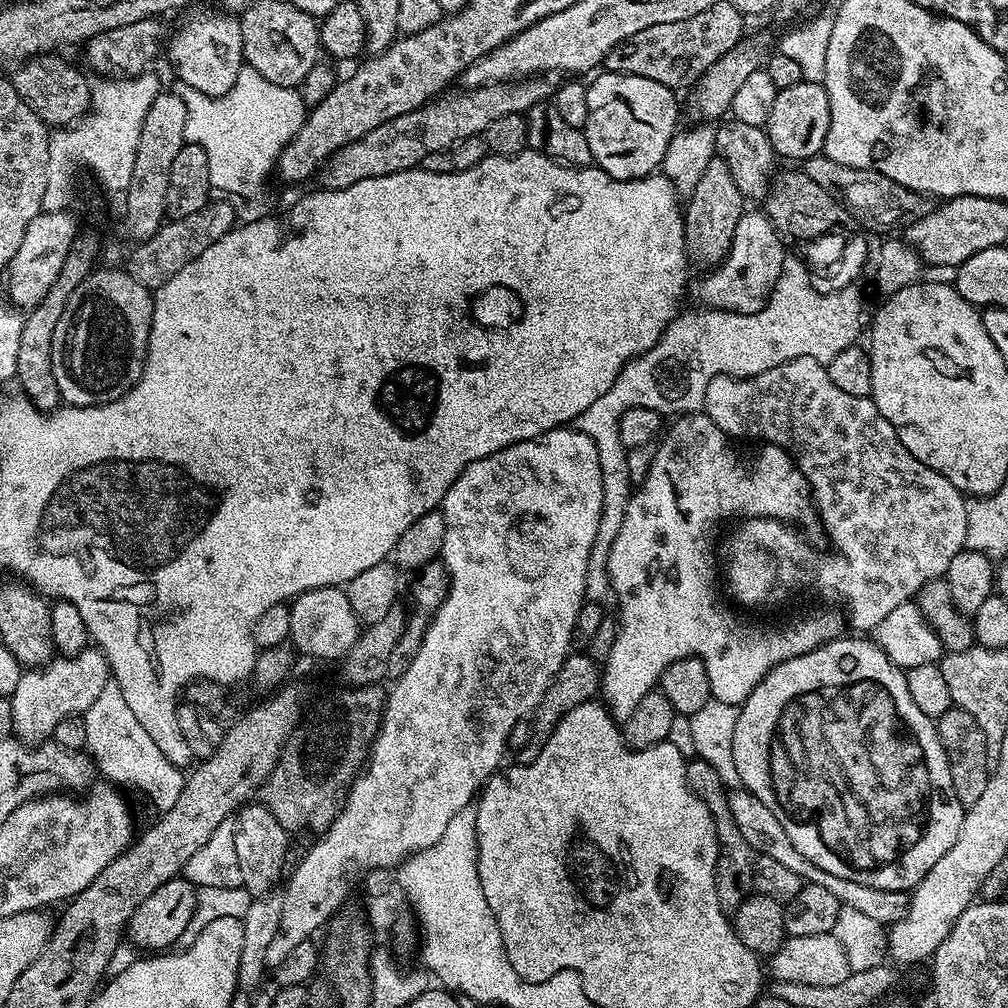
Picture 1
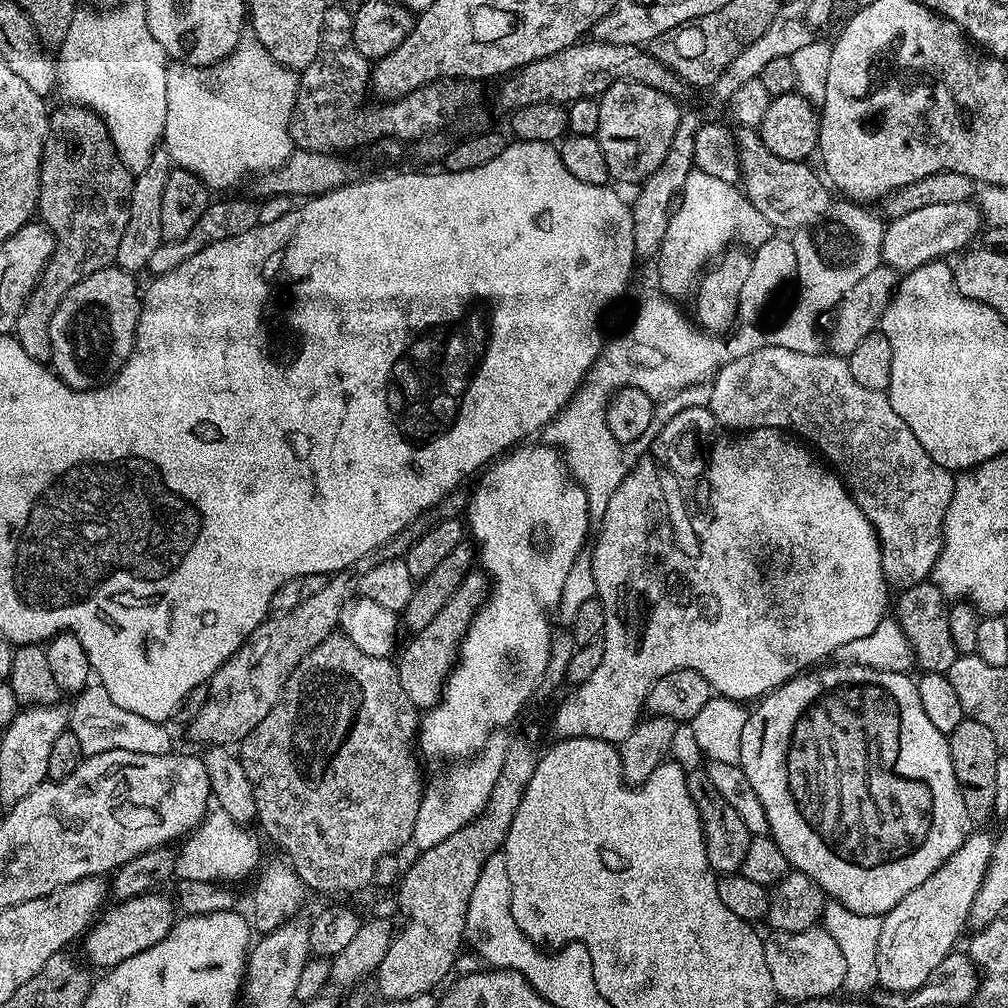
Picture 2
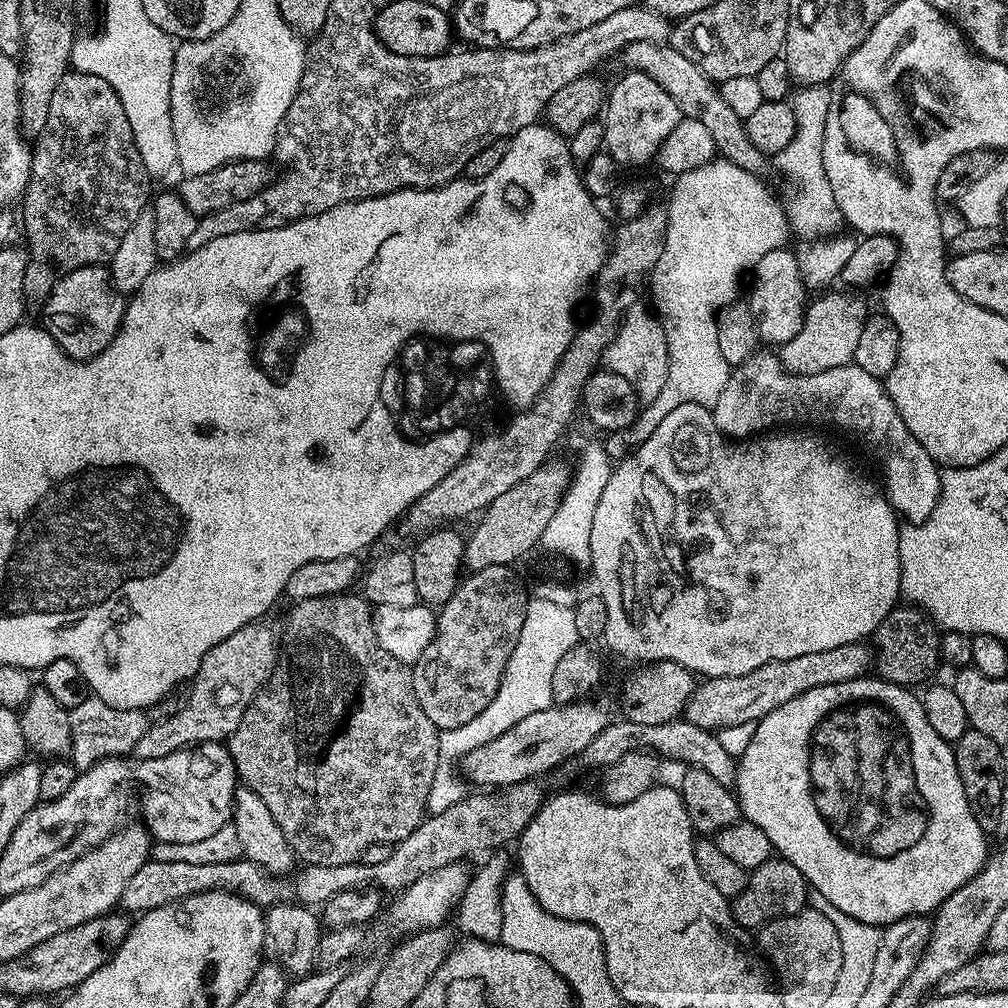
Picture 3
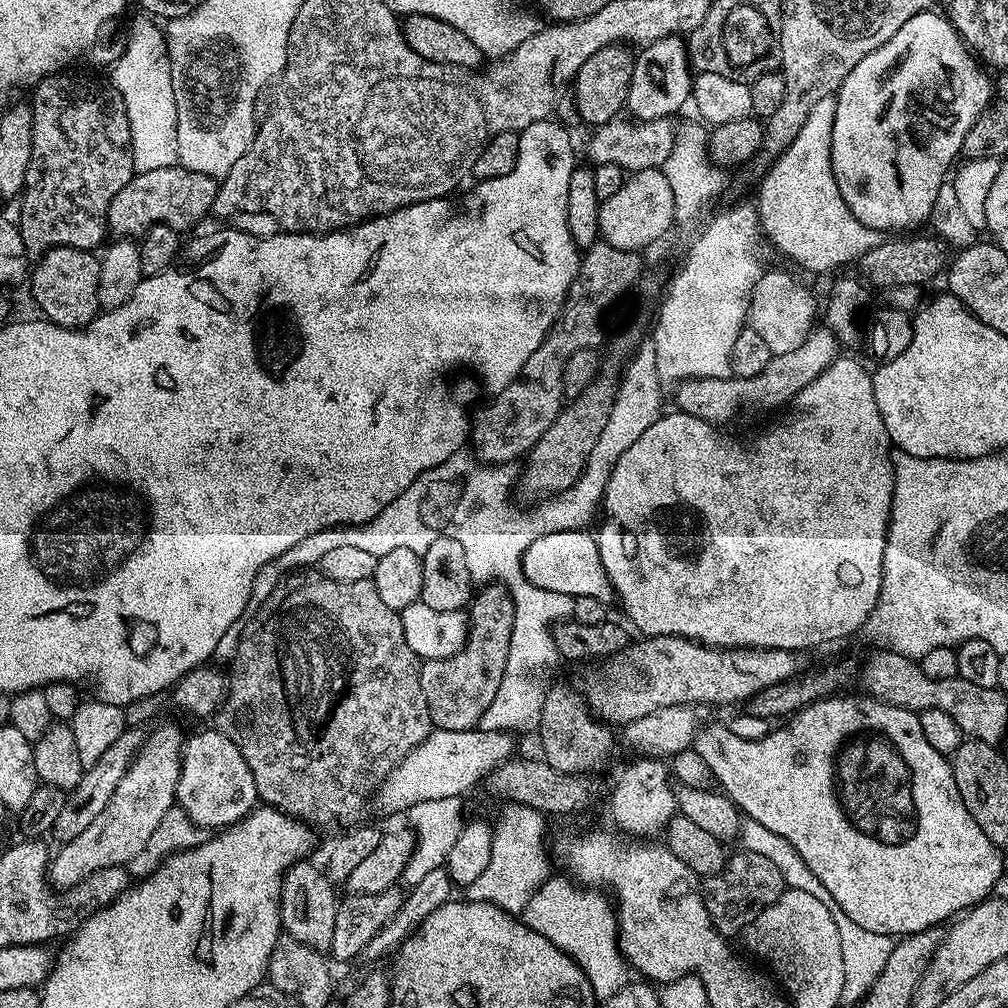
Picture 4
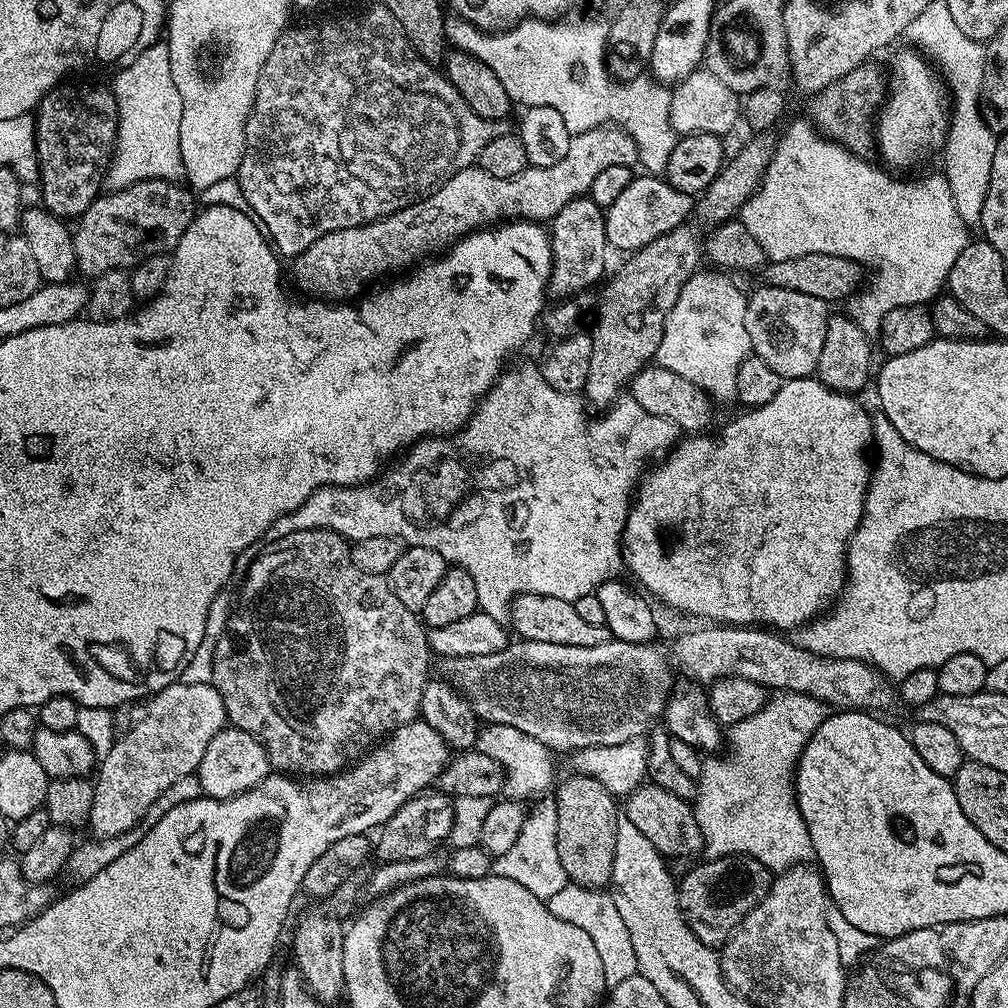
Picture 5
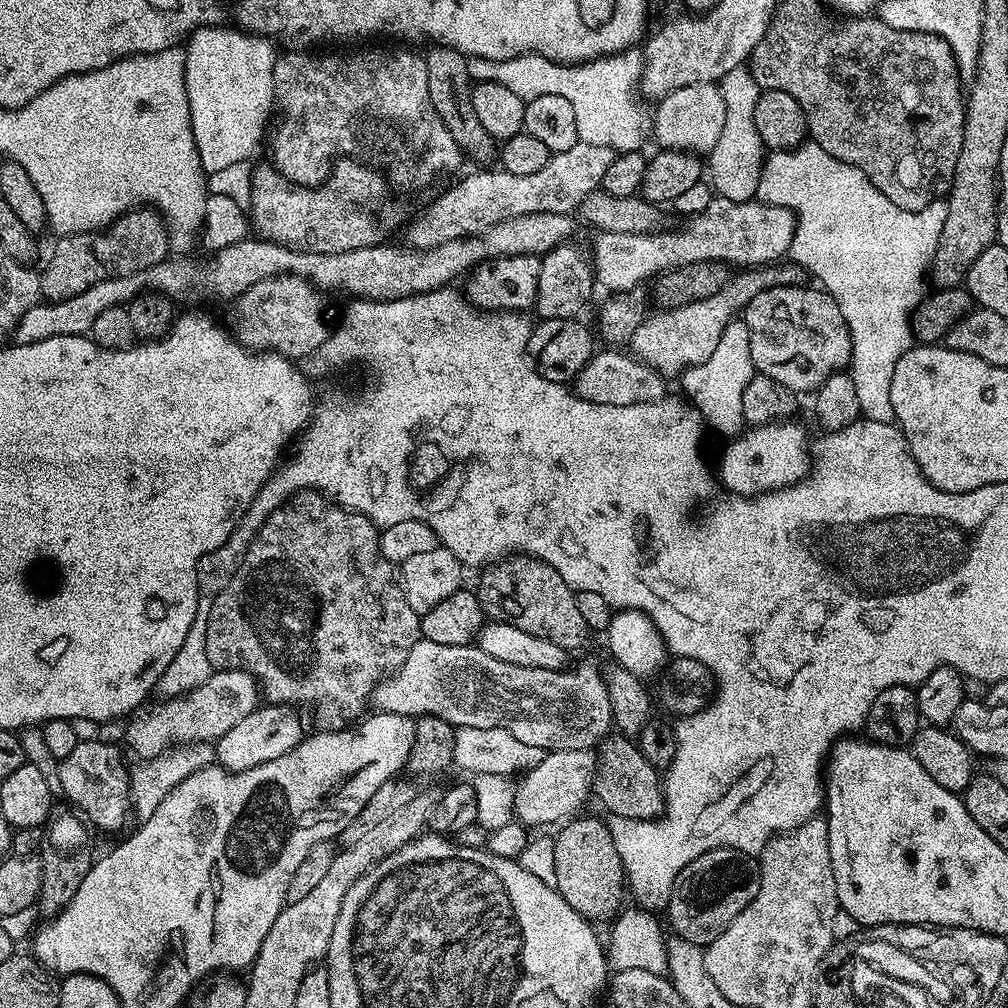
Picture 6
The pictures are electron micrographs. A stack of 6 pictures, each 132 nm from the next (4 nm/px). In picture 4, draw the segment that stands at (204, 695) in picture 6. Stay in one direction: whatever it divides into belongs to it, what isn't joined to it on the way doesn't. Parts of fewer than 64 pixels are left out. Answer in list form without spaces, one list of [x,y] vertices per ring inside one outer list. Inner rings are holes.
[[[168,724],[145,739],[122,782],[118,782],[118,790],[114,790],[106,810],[102,810],[102,814],[98,814],[98,818],[78,834],[78,838],[61,843],[60,853],[51,857],[50,880],[57,889],[73,888],[90,874],[103,872],[105,868],[131,865],[132,859],[133,863],[145,855],[150,838],[154,838],[154,830],[158,830],[158,822],[162,822],[162,818],[166,818],[166,810],[176,804],[185,743],[185,733],[180,733],[176,724]]]

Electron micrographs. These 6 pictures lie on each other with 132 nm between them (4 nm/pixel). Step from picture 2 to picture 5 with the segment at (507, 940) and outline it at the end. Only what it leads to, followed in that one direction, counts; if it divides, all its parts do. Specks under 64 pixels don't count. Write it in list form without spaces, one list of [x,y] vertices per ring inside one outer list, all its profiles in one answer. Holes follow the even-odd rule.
[[[568,882],[546,903],[555,917],[578,926],[580,930],[585,930],[589,935],[598,951],[598,958],[602,962],[603,978],[607,987],[611,988],[624,982],[626,978],[637,975],[639,968],[634,953],[634,944],[630,939],[630,930],[623,924],[623,919],[619,916],[611,893],[601,889],[580,887]]]

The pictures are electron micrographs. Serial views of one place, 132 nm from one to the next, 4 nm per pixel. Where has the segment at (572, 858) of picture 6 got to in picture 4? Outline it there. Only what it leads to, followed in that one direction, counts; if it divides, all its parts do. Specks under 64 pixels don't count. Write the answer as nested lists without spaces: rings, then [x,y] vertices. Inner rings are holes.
[[[556,684],[544,693],[540,724],[540,748],[544,763],[554,770],[569,774],[588,774],[592,768],[600,768],[604,759],[612,752],[612,732],[609,725],[596,719],[585,697],[572,688],[563,688]]]

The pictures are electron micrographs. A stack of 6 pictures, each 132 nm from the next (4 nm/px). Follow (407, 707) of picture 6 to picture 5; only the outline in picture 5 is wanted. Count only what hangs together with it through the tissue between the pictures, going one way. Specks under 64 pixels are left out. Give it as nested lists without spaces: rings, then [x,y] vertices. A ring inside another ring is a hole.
[[[607,639],[594,646],[570,646],[569,644],[555,644],[554,642],[534,642],[533,640],[520,640],[509,643],[507,648],[498,650],[492,656],[454,656],[443,661],[447,679],[452,687],[457,688],[470,702],[477,721],[485,725],[505,724],[512,726],[523,733],[530,735],[538,742],[544,743],[549,749],[557,753],[571,753],[577,748],[589,748],[590,746],[614,746],[618,742],[626,742],[643,737],[649,731],[653,722],[659,721],[664,714],[664,707],[668,705],[670,688],[664,685],[664,679],[668,672],[664,667],[668,660],[655,648],[655,643],[635,644],[634,642],[622,642],[621,640]]]

